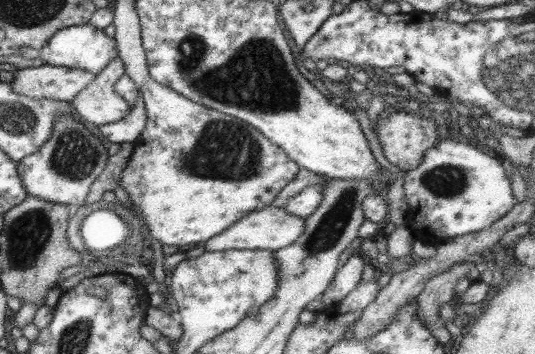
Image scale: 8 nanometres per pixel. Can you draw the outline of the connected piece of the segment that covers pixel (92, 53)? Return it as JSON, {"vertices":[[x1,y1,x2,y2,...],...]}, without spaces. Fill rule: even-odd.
{"vertices":[[90,22,84,25,62,28,55,32,55,36,43,46,43,49,23,47,19,54,27,59,41,59,43,65,73,67,95,75,105,70,106,66,118,56,116,41,107,36,104,29,97,28]]}

